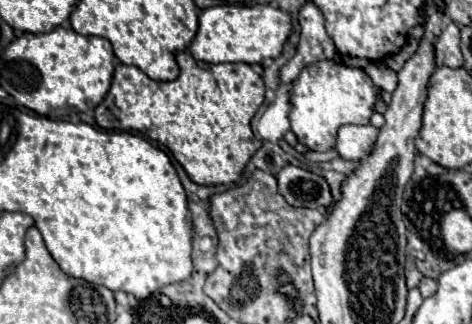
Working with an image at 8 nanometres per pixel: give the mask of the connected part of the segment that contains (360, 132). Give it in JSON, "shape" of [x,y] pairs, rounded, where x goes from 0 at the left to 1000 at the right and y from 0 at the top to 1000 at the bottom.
{"shape":[[[729,386],[716,404],[712,466],[725,491],[737,497],[767,497],[780,485],[801,398],[788,386]]]}

